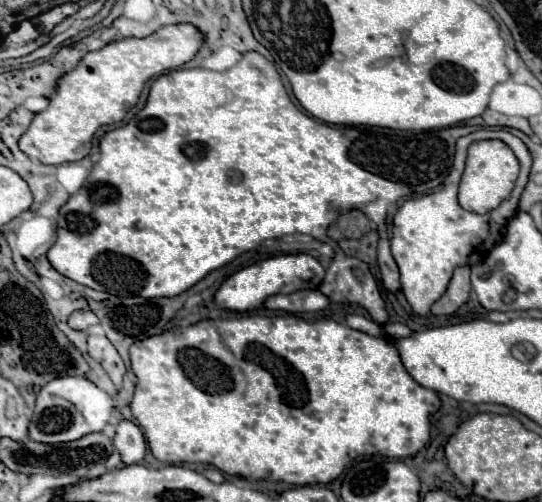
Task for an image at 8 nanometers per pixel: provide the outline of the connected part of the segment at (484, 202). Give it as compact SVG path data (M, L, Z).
M477 140L469 146L465 172L459 186L459 204L461 208L475 212L475 214L487 214L495 208L499 208L511 194L513 184L517 180L519 166L513 150L501 140Z

